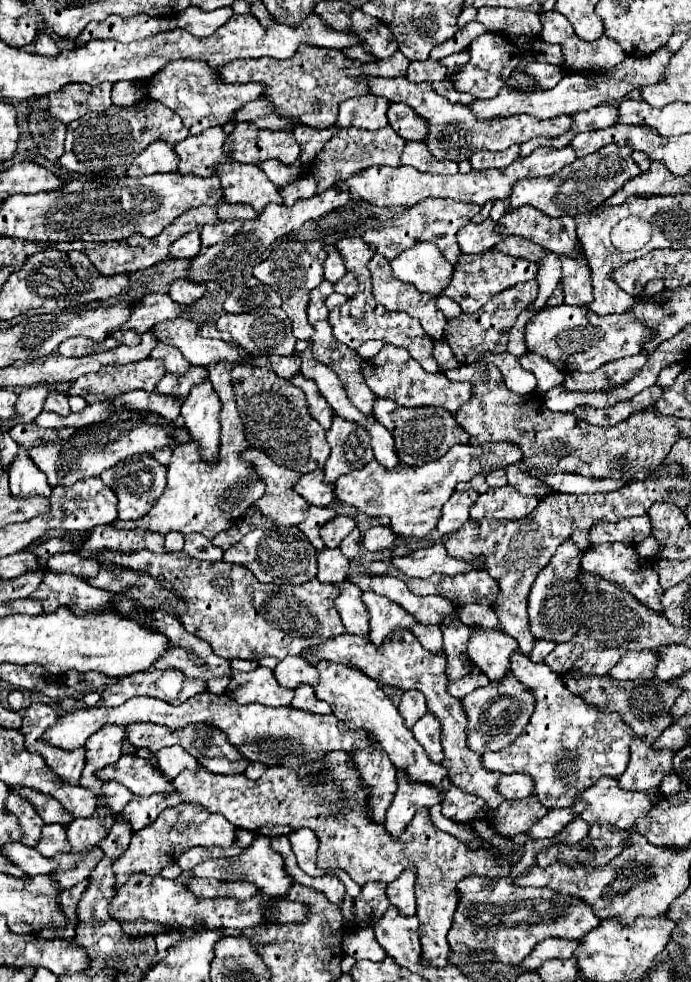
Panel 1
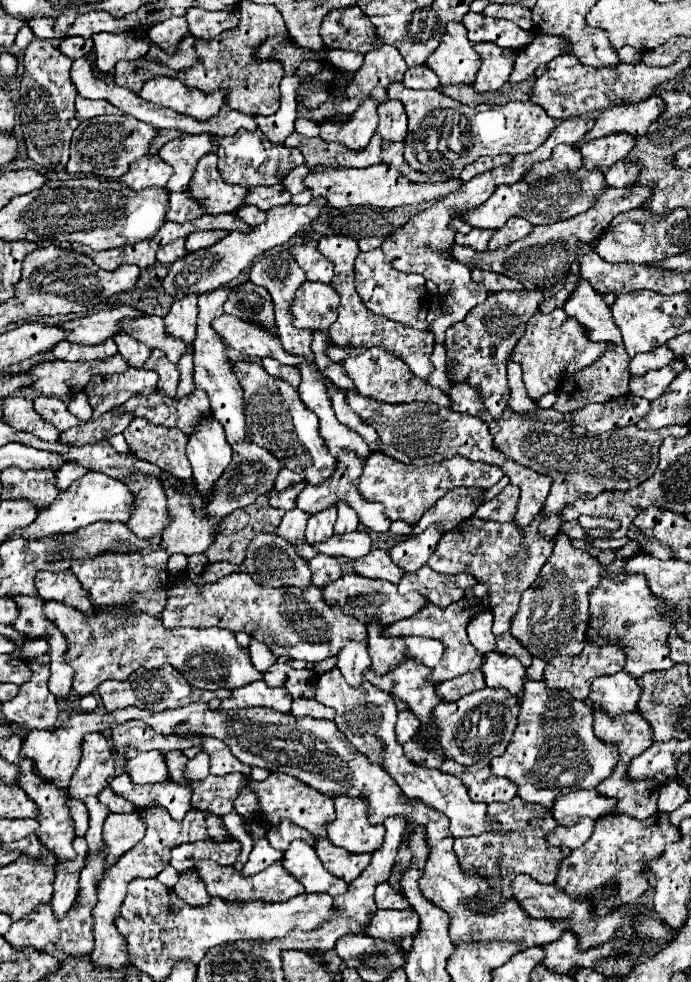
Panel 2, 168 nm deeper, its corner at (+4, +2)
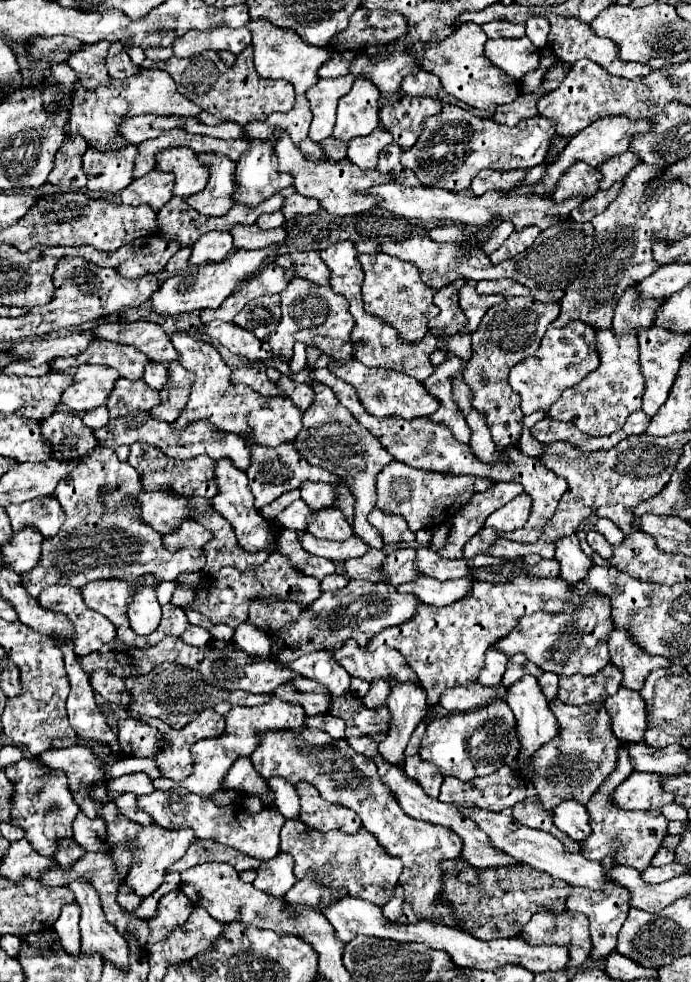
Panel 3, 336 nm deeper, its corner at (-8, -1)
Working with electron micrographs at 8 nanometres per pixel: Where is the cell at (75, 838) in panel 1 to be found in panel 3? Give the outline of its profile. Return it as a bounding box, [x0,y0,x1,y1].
[53,903,81,955]

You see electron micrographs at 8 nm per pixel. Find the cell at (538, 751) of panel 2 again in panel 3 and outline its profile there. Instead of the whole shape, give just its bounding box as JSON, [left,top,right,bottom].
[523,699,621,811]

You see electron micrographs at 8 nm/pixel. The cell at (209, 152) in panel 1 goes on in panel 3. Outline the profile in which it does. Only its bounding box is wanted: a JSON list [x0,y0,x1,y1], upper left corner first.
[157,147,209,197]

